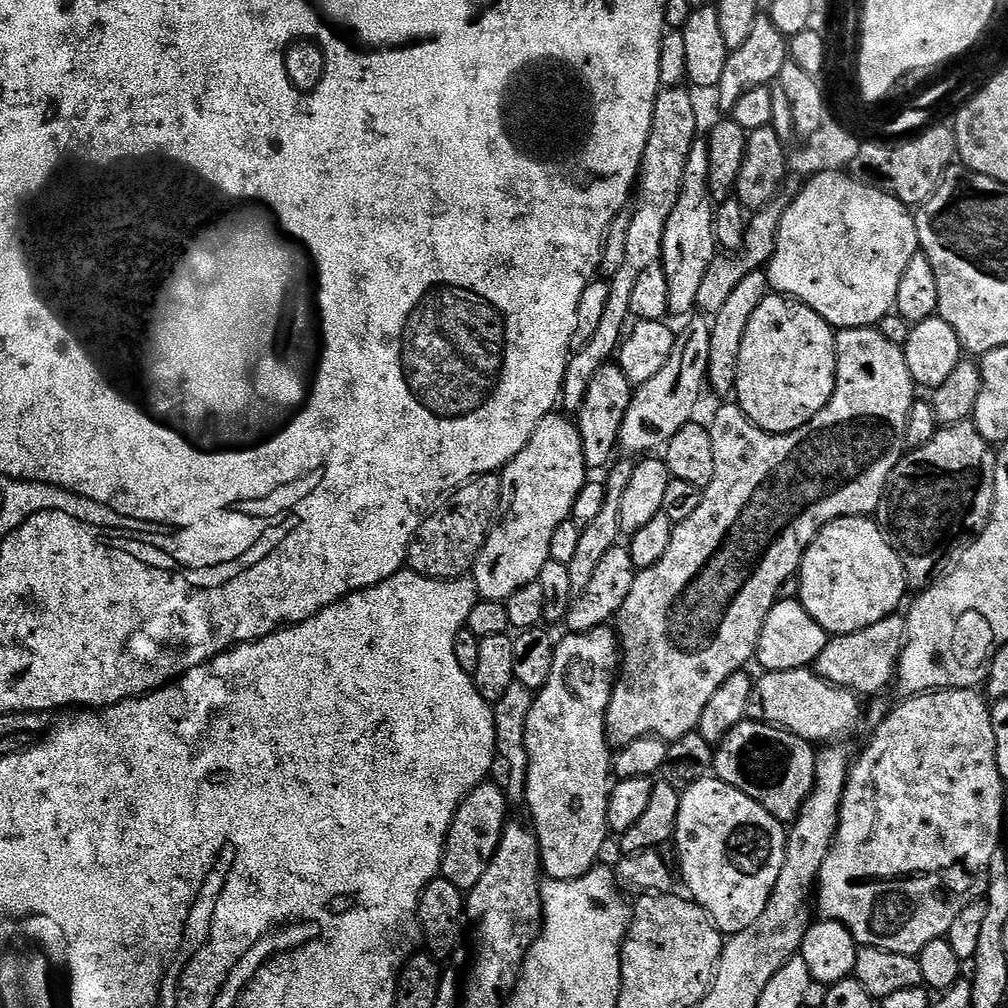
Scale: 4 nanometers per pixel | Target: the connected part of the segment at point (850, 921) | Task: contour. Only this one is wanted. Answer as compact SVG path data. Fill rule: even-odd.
M942 688L901 699L901 704L893 712L891 709L884 719L875 725L876 733L873 734L872 741L865 746L864 753L857 760L855 757L854 763L848 769L848 781L840 803L840 825L836 828L836 837L826 854L826 860L822 862L814 900L818 905L819 915L825 920L833 920L846 926L857 945L919 957L921 950L930 942L947 937L954 918L962 914L967 904L979 901L987 893L988 867L994 854L1002 848L1000 831L1004 828L1006 781L1000 777L996 761L992 710L989 701L978 693L976 688Z

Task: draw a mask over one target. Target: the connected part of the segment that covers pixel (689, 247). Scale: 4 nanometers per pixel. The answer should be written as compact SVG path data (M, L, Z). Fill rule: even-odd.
M697 138L690 146L690 155L686 157L680 197L666 222L660 263L664 266L666 286L670 288L668 311L673 317L675 315L687 317L696 308L698 285L706 275L706 266L710 266L710 262L718 254L716 235L712 232L714 204L708 195L709 160L707 139Z

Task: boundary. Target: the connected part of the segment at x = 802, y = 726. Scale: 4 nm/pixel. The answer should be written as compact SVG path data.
M811 667L764 672L755 677L748 703L747 719L785 728L813 746L840 742L860 724L861 697L855 692L827 684Z

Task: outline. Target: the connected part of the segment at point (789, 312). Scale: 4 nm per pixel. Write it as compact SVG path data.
M770 294L748 320L746 338L738 354L738 378L735 403L748 415L752 424L764 432L783 434L809 424L830 402L836 385L836 332L810 306L779 294Z

